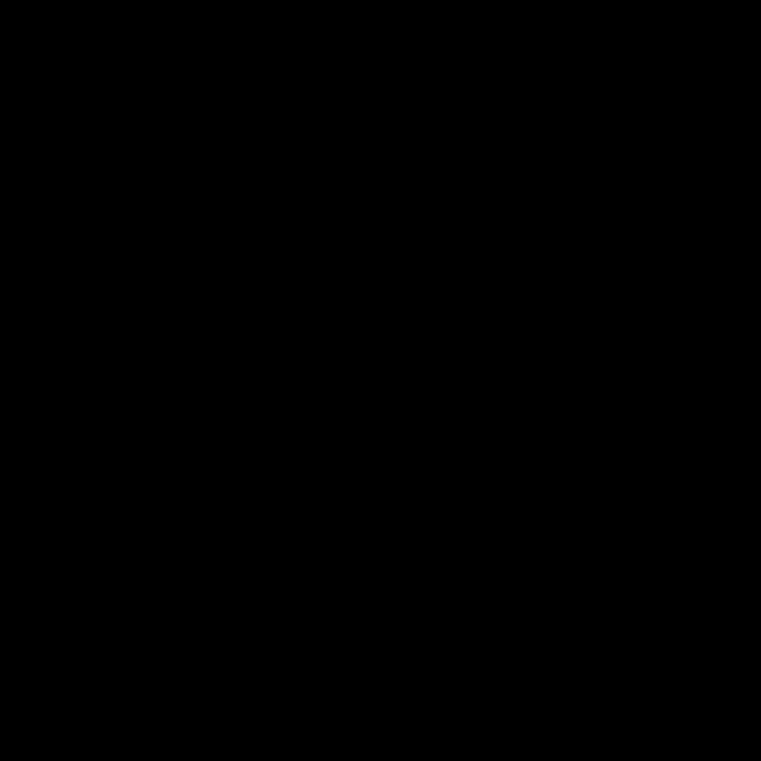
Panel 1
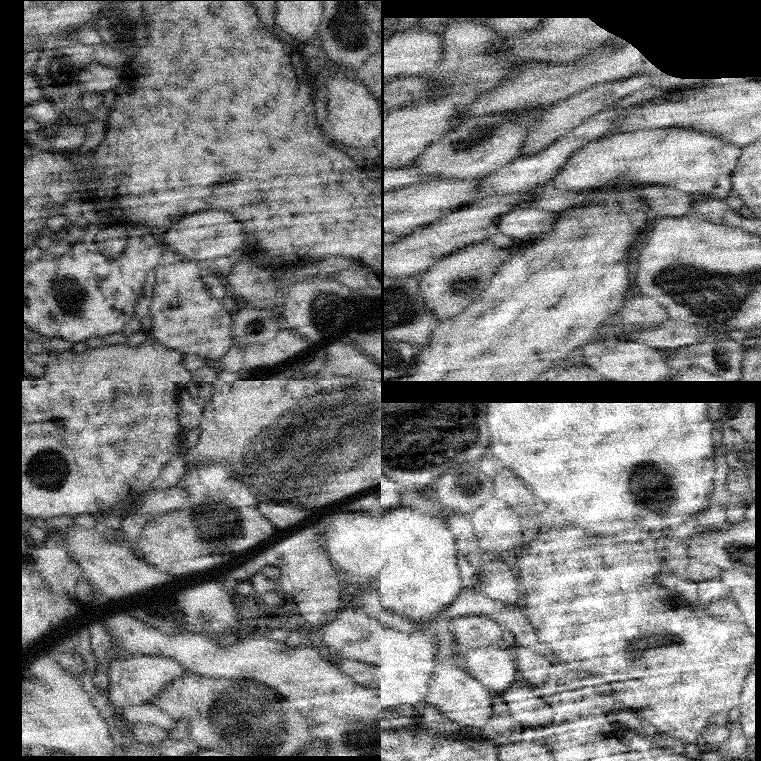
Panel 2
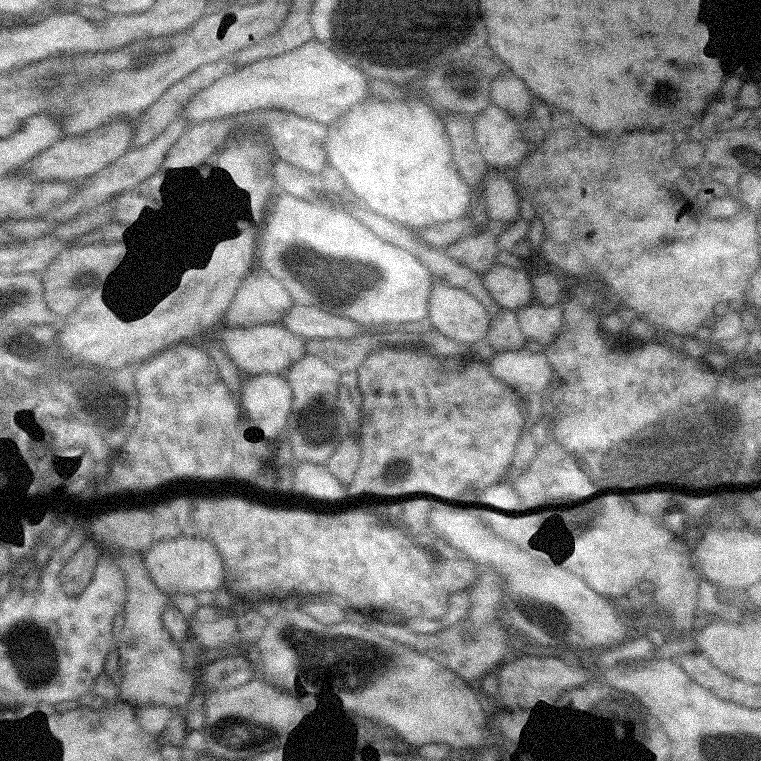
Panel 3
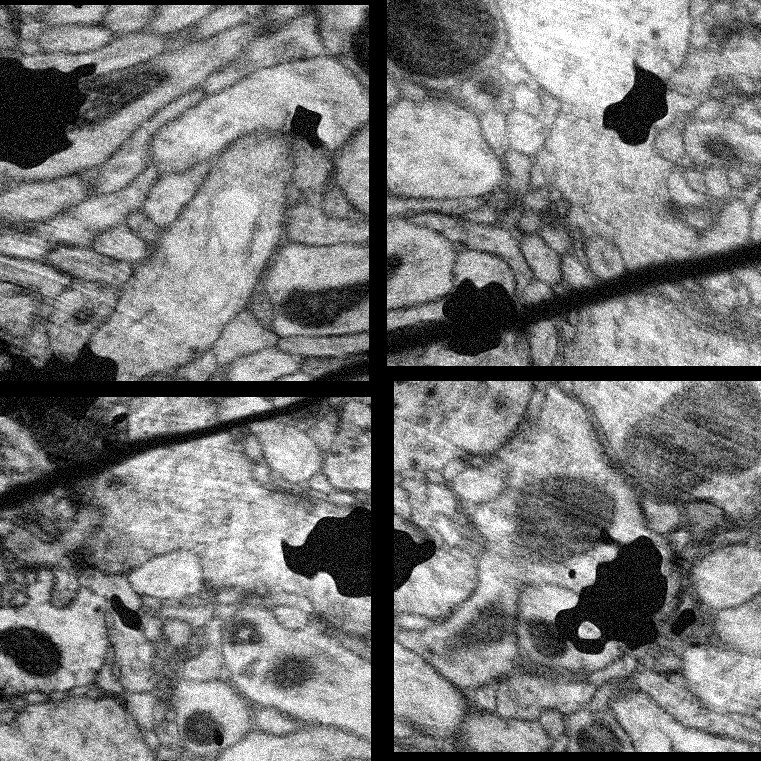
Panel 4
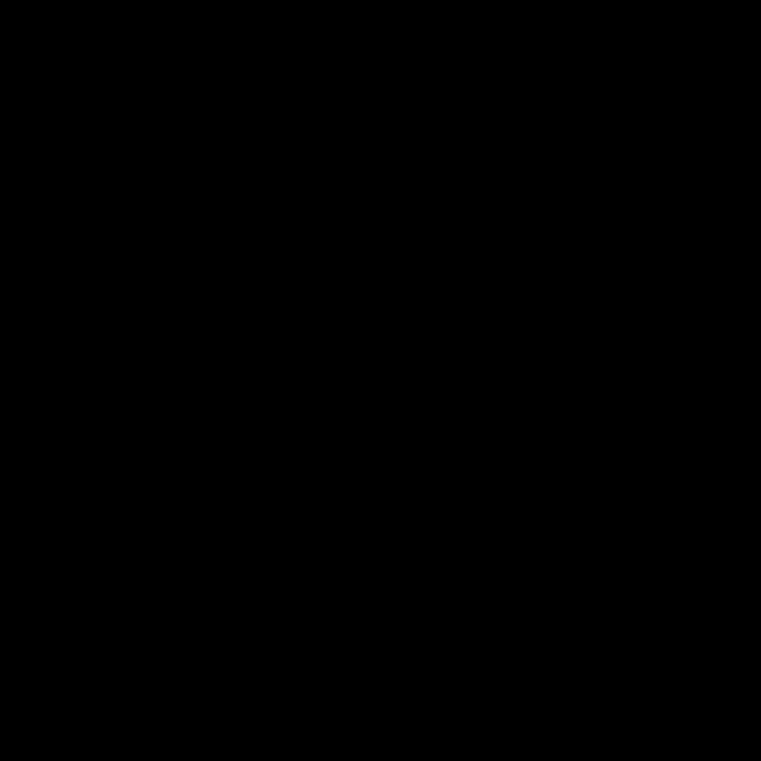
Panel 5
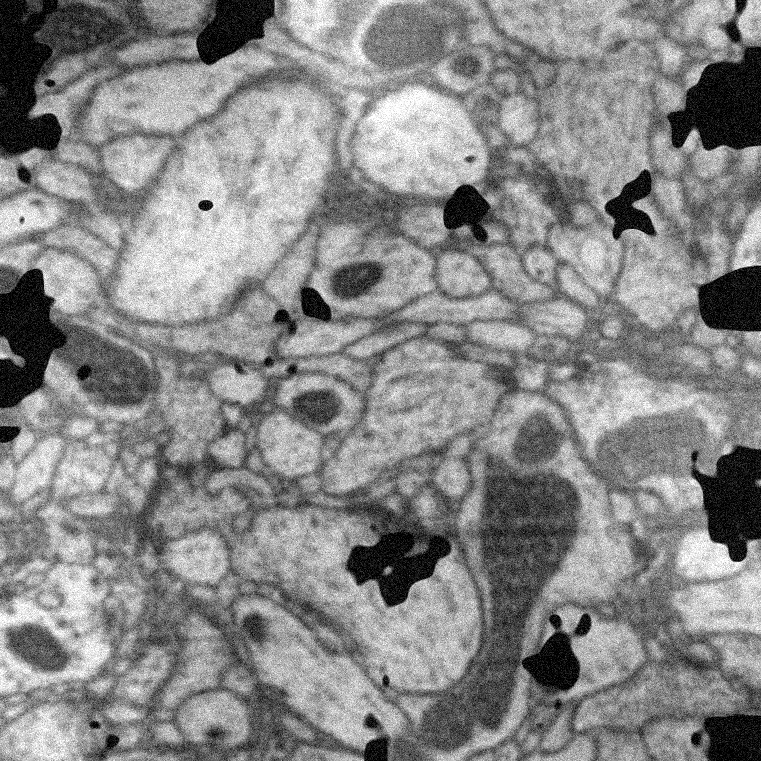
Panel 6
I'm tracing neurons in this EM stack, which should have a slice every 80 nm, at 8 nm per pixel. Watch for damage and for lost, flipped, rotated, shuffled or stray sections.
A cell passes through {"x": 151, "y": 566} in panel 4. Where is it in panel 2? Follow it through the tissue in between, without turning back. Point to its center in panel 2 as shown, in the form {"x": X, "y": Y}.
{"x": 204, "y": 237}

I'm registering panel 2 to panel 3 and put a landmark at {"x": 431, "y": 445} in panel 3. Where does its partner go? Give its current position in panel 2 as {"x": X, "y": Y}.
{"x": 82, "y": 439}

